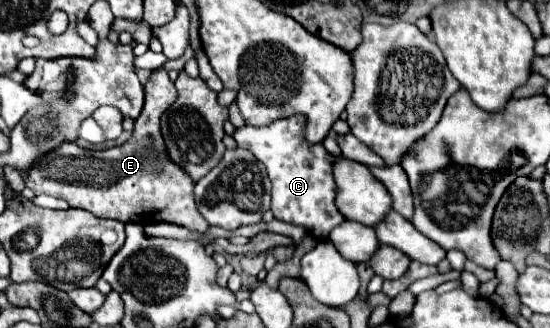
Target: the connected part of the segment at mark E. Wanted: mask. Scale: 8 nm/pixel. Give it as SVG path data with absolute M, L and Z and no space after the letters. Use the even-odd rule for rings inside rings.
M155 69L143 87L145 87L145 107L143 107L141 115L135 119L135 131L129 141L125 141L123 145L117 145L113 149L105 149L105 151L87 151L75 143L61 143L59 147L55 147L47 155L39 157L31 165L31 171L25 175L25 185L35 195L49 193L53 197L61 197L71 207L91 211L95 217L117 219L123 223L139 223L139 225L165 221L165 223L181 225L185 229L203 234L209 224L199 213L195 199L193 199L195 181L179 165L175 165L169 159L167 147L165 147L165 141L161 135L161 127L159 127L161 115L177 99L177 89L175 89L173 81L167 77L165 69Z

